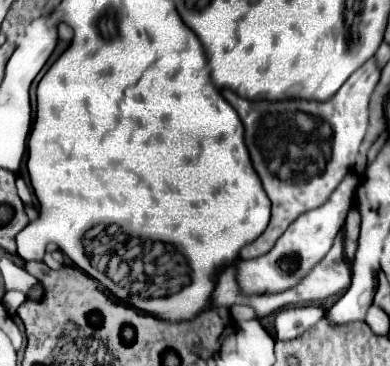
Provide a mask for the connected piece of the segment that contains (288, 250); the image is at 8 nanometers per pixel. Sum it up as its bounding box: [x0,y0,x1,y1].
[238,173,358,293]

